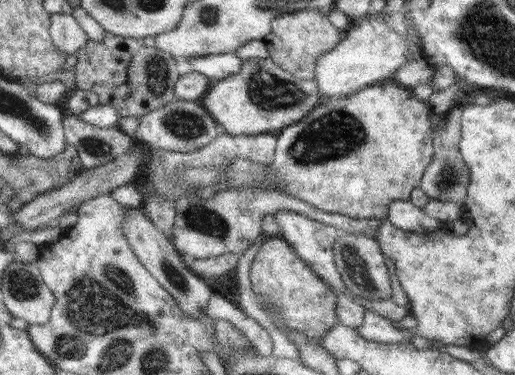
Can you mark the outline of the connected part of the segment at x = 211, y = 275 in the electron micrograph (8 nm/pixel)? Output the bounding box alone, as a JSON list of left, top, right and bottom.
[182,254,241,289]

